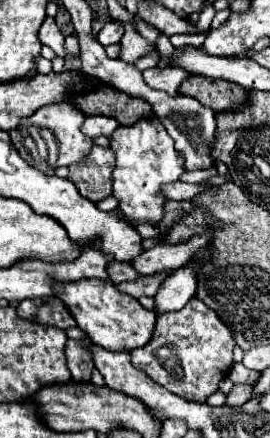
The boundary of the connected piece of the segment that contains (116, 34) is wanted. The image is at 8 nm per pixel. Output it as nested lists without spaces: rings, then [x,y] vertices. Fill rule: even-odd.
[[[110,20],[110,22],[106,22],[106,26],[98,32],[98,42],[102,44],[102,46],[108,46],[108,44],[118,44],[120,40],[122,40],[122,36],[124,36],[124,24],[122,22],[118,22],[118,20]]]

